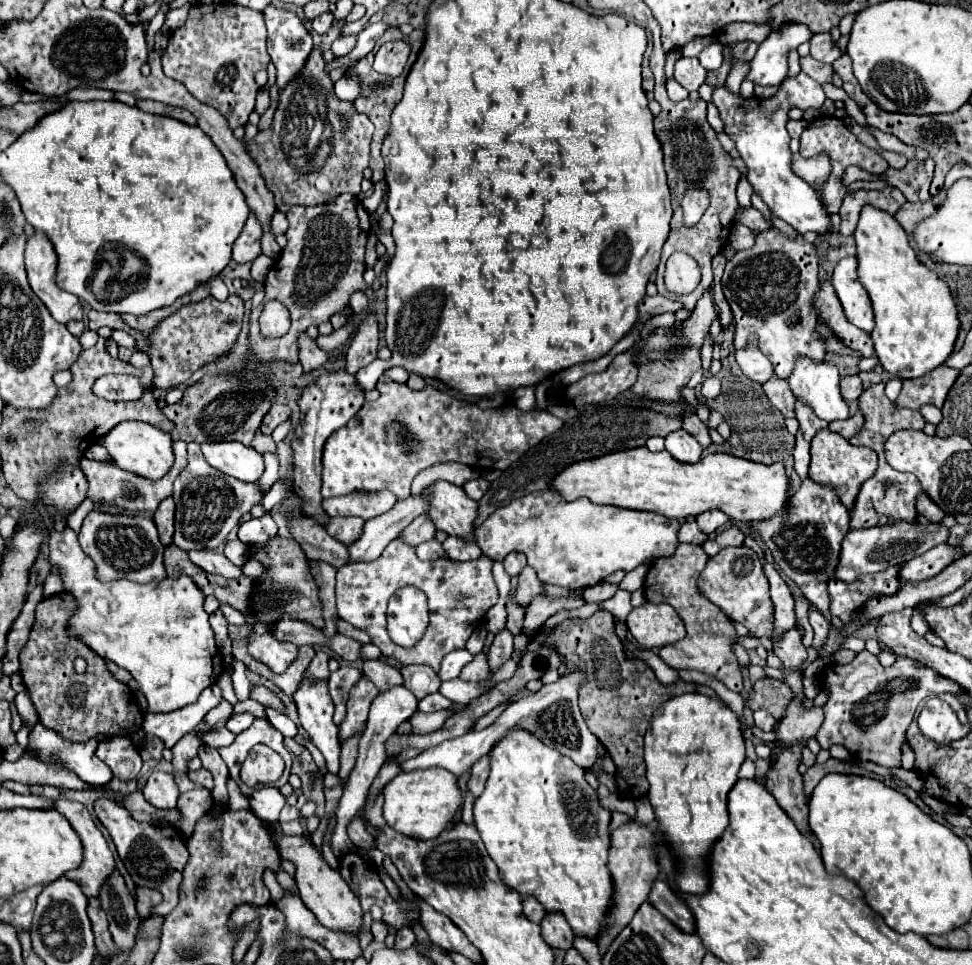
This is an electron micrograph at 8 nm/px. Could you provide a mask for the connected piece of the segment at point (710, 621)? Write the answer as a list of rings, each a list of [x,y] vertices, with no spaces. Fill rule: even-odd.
[[[679,544],[675,550],[675,556],[667,560],[657,560],[651,564],[647,576],[645,576],[645,598],[649,602],[669,602],[679,618],[685,620],[687,636],[681,642],[675,642],[671,646],[663,646],[659,650],[659,656],[663,662],[675,670],[699,670],[705,674],[715,676],[721,680],[729,690],[741,692],[743,690],[743,678],[739,672],[737,658],[733,654],[733,644],[737,642],[735,626],[733,622],[705,596],[699,596],[697,592],[697,578],[701,570],[705,568],[709,556],[701,546],[693,544]]]

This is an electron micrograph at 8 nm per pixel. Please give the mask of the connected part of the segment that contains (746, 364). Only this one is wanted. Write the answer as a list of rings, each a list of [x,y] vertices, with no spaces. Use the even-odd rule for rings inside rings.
[[[751,344],[743,350],[737,350],[737,364],[745,376],[749,376],[753,382],[759,384],[765,384],[775,374],[773,364],[767,360],[767,356],[763,356],[759,348]]]

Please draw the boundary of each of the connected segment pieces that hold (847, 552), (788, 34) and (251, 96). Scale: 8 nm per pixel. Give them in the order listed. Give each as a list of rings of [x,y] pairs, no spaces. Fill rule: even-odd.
[[[895,522],[895,524],[865,528],[865,530],[851,530],[843,540],[841,560],[839,560],[835,578],[845,580],[849,584],[863,574],[881,572],[889,566],[897,566],[897,564],[903,564],[915,556],[921,556],[927,550],[931,550],[939,544],[945,544],[947,538],[949,538],[949,528],[945,528],[943,524],[935,524],[935,522],[929,522],[929,524]],[[927,526],[929,526],[929,534],[927,534]]]
[[[781,24],[779,32],[771,32],[769,38],[759,44],[755,58],[749,62],[751,70],[747,78],[759,86],[779,86],[787,76],[787,52],[811,38],[809,28],[803,24]]]
[[[233,2],[215,6],[195,4],[187,22],[169,36],[167,52],[161,56],[163,72],[165,76],[185,84],[197,100],[217,108],[231,128],[245,126],[255,108],[255,94],[259,90],[253,76],[269,64],[265,36],[263,14],[257,10]]]

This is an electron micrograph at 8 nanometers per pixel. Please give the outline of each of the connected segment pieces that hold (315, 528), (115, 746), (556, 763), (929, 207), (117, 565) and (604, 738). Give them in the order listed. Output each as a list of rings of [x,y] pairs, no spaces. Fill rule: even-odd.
[[[291,518],[287,520],[287,528],[309,560],[323,560],[331,564],[335,570],[349,564],[347,548],[335,538],[331,538],[327,530],[321,528],[315,520]]]
[[[113,736],[107,742],[99,742],[95,756],[103,760],[119,780],[133,780],[141,770],[139,750],[133,748],[127,736]]]
[[[511,730],[505,740],[489,752],[489,756],[491,776],[485,792],[475,800],[473,814],[475,828],[499,868],[499,878],[507,888],[519,892],[521,898],[535,896],[545,912],[561,912],[575,936],[585,936],[595,942],[601,928],[607,926],[607,912],[611,910],[615,892],[607,868],[611,812],[602,807],[597,790],[583,778],[583,768],[539,742],[529,732]],[[589,816],[595,818],[591,832],[587,830]]]
[[[905,202],[897,210],[895,220],[903,226],[905,232],[911,232],[911,228],[915,228],[917,222],[921,222],[927,216],[931,216],[933,212],[935,212],[935,206],[931,202]]]
[[[91,510],[83,520],[79,540],[91,540],[91,560],[97,566],[99,580],[131,580],[131,582],[153,582],[167,578],[163,568],[163,544],[159,542],[153,518],[145,514],[105,514]]]
[[[605,610],[595,612],[587,620],[565,620],[549,638],[545,646],[555,648],[564,656],[567,667],[564,675],[573,670],[583,670],[587,682],[579,688],[579,708],[591,732],[601,740],[611,760],[617,766],[615,782],[617,792],[623,798],[637,800],[647,794],[649,784],[645,778],[645,760],[643,760],[643,736],[649,728],[655,708],[659,704],[687,692],[697,692],[697,684],[675,682],[665,686],[657,680],[655,672],[641,660],[629,660],[625,656],[623,644],[615,634],[613,616]],[[635,756],[635,758],[633,758]]]

